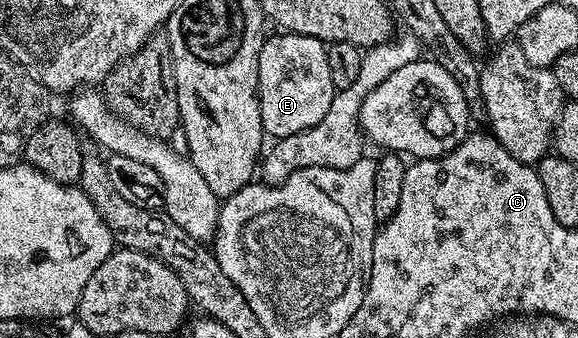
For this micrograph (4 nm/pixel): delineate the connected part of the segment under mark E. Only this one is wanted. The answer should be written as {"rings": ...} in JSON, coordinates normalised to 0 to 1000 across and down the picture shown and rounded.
{"rings":[[[493,95],[476,98],[476,112],[462,109],[450,142],[446,169],[446,305],[453,346],[453,382],[469,411],[491,402],[512,402],[512,391],[526,391],[540,379],[540,367],[554,367],[561,355],[567,320],[581,275],[574,249],[574,222],[567,216],[566,127],[547,118],[540,107],[519,107]]]}

